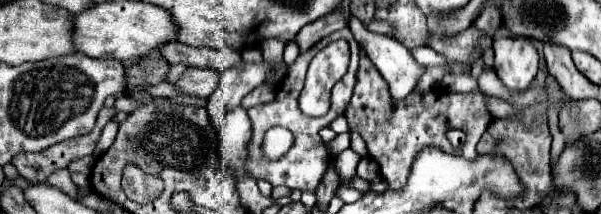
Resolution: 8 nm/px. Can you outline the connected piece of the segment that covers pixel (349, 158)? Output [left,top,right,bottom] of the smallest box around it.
[335,148,359,180]

